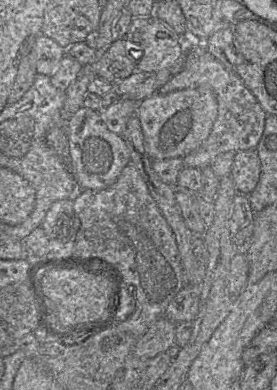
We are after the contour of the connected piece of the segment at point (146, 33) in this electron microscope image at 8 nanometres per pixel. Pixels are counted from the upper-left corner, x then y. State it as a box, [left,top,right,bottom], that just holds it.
[125,16,187,72]

